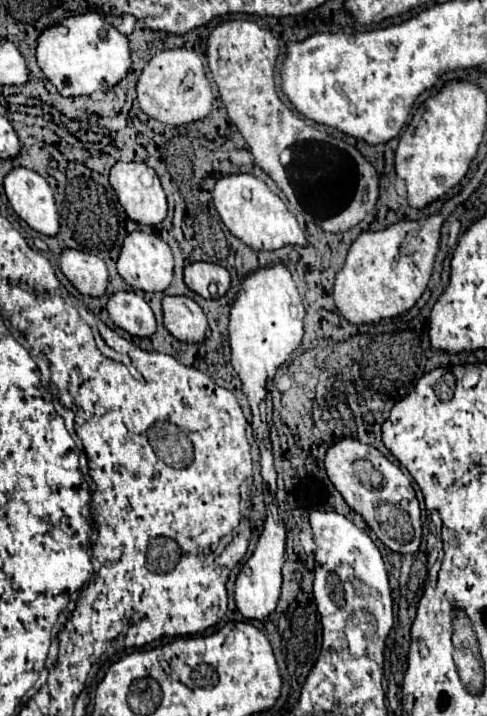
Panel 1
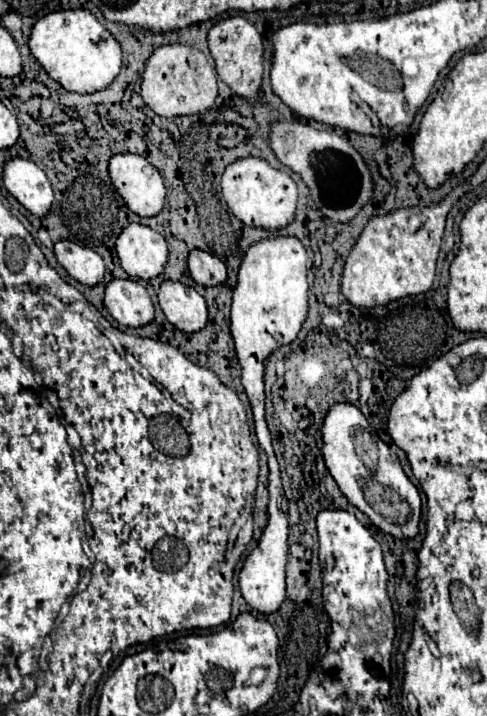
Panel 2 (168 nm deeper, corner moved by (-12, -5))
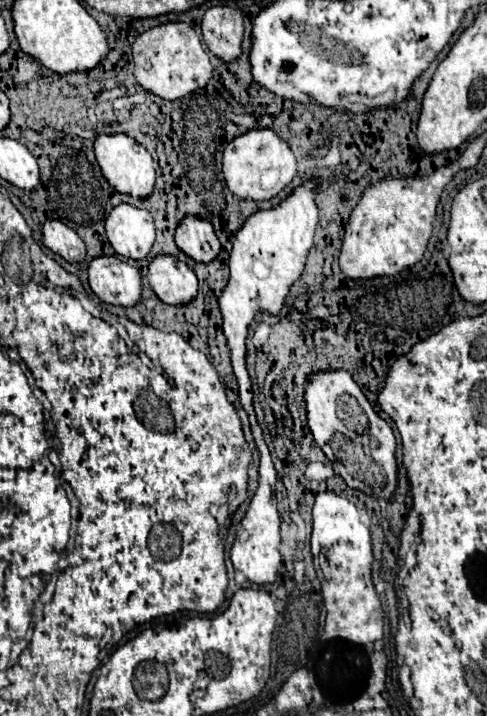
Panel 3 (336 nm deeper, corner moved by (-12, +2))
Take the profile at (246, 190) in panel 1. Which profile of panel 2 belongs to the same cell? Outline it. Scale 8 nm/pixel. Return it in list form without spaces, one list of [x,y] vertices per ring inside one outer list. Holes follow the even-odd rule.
[[[250,156],[230,164],[224,170],[220,186],[230,212],[244,226],[264,228],[264,230],[282,230],[288,224],[292,224],[296,218],[296,200],[298,200],[296,182],[288,174],[274,170],[266,160]]]

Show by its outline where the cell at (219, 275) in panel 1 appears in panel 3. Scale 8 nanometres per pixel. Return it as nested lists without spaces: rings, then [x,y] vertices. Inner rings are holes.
[[[186,215],[174,233],[176,245],[194,261],[208,263],[220,253],[220,241],[214,225],[198,215]]]

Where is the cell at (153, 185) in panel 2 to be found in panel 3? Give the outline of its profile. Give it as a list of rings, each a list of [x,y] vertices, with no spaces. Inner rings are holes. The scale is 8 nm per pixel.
[[[116,133],[116,135],[98,135],[94,141],[94,153],[96,153],[96,161],[102,169],[104,179],[118,191],[118,193],[126,193],[138,199],[144,199],[152,193],[154,189],[154,161],[150,157],[150,153],[132,137],[124,135],[124,133]]]

